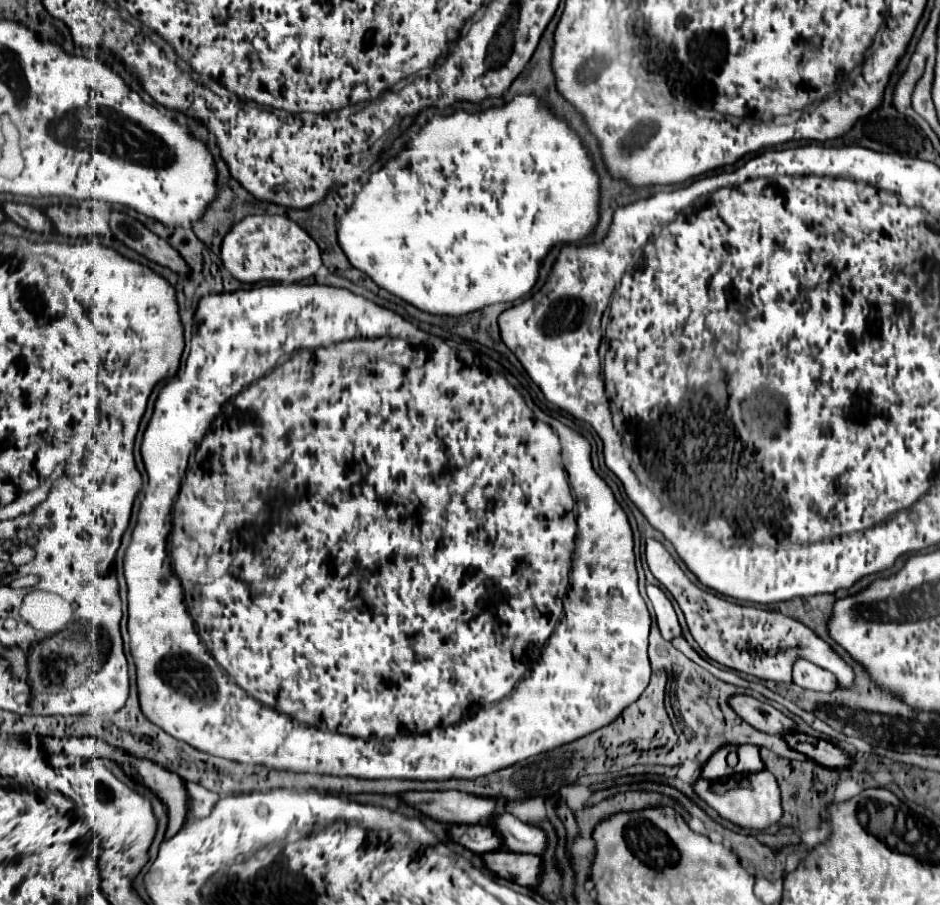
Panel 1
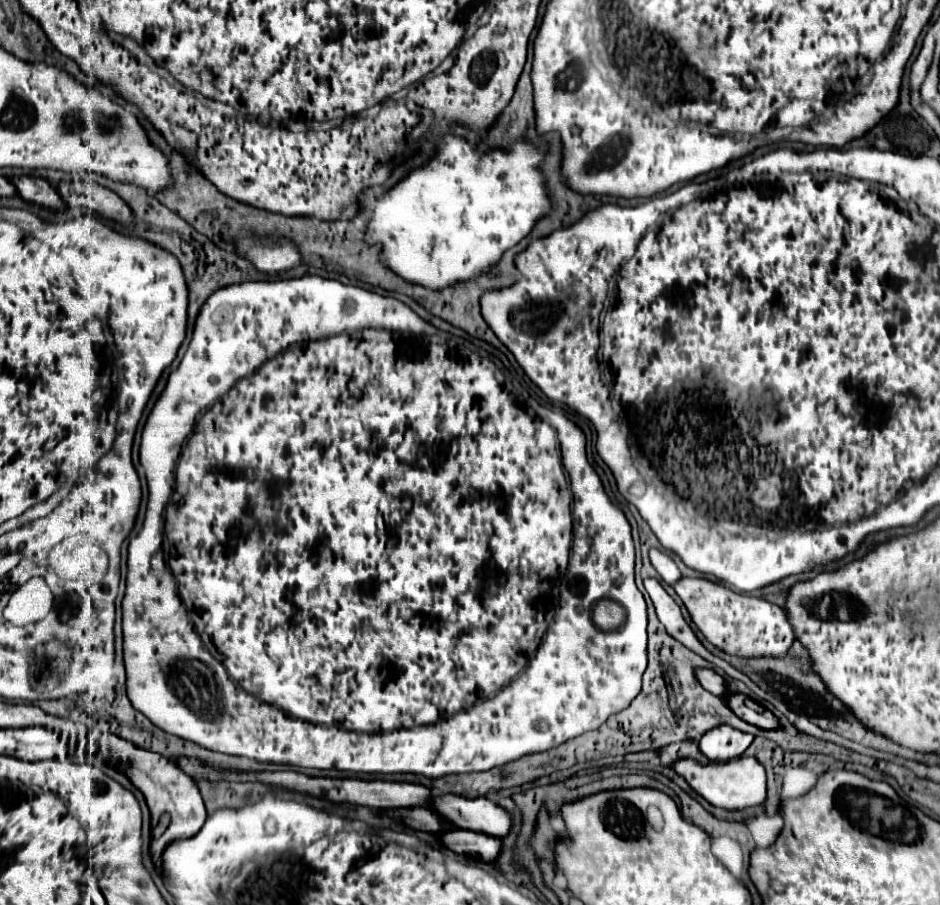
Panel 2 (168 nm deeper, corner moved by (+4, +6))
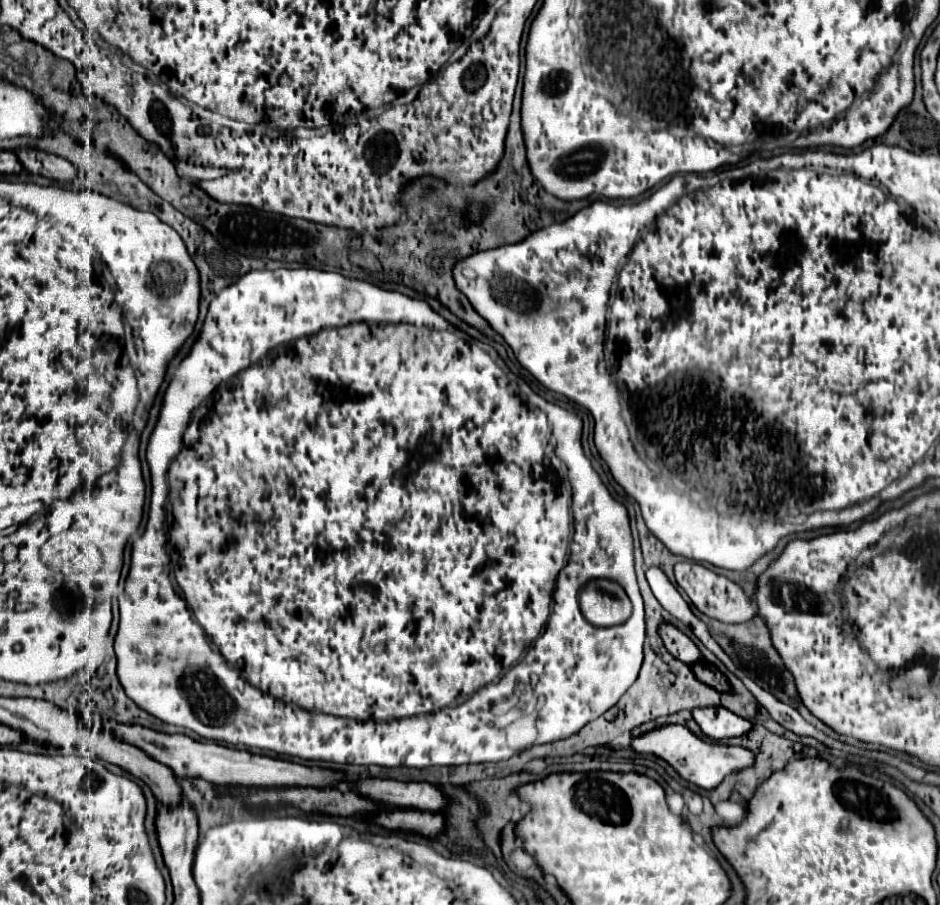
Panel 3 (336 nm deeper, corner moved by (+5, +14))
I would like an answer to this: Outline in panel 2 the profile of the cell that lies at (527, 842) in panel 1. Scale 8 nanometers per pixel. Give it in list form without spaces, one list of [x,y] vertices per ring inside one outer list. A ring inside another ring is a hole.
[[[435,795],[431,807],[451,825],[459,829],[485,833],[491,837],[505,837],[511,827],[513,819],[511,813],[497,803],[489,801],[487,797],[479,799],[465,799],[457,795]]]

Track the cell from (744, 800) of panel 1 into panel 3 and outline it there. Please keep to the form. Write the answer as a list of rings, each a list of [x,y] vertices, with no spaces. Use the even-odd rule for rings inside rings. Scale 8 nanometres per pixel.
[[[662,725],[656,727],[650,733],[644,733],[640,737],[632,739],[632,749],[638,753],[652,753],[656,757],[662,757],[668,761],[676,773],[702,787],[702,789],[714,789],[730,771],[734,769],[746,769],[754,763],[754,755],[744,747],[734,745],[720,745],[720,743],[706,743],[700,737],[696,737],[686,725]]]

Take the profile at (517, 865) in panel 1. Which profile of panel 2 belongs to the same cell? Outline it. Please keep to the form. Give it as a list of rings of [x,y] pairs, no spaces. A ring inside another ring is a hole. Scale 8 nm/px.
[[[451,829],[441,833],[439,837],[447,849],[463,855],[473,855],[485,863],[493,863],[501,853],[501,841],[497,837],[487,837],[483,833]]]

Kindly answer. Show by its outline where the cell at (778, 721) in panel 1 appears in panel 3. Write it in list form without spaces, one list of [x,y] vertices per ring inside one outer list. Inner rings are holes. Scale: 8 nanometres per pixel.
[[[662,623],[658,627],[658,635],[662,637],[664,647],[680,661],[684,661],[686,665],[690,665],[690,661],[696,661],[700,655],[698,647],[690,641],[688,635],[684,635],[676,625],[672,623]]]

